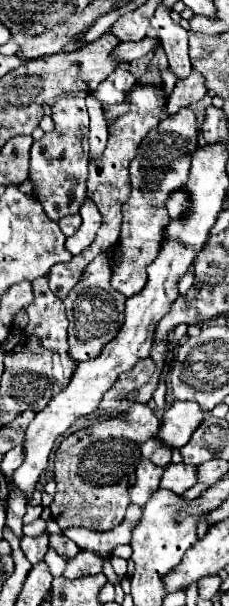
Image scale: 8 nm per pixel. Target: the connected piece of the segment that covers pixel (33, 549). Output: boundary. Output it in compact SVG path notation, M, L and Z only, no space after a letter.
M45 531L45 535L41 535L41 537L23 537L21 539L21 549L23 549L23 553L25 553L25 557L29 559L29 563L31 565L37 565L41 559L43 559L43 555L47 553L47 531Z

